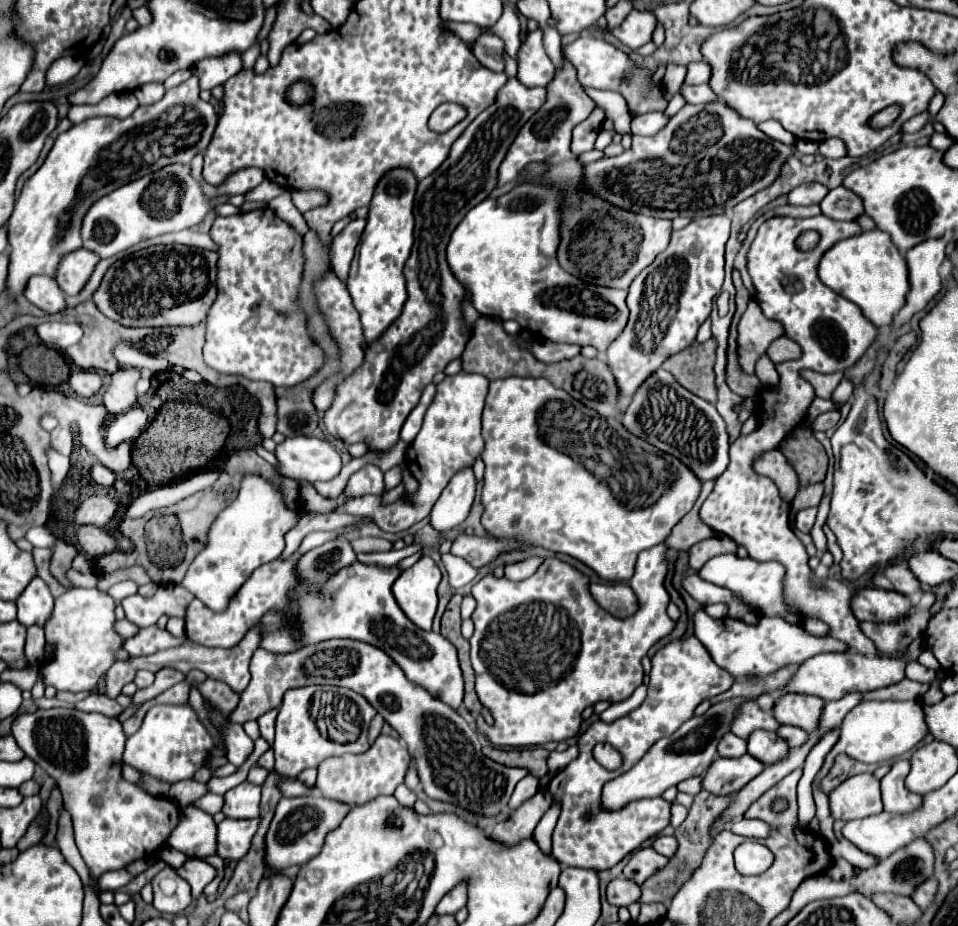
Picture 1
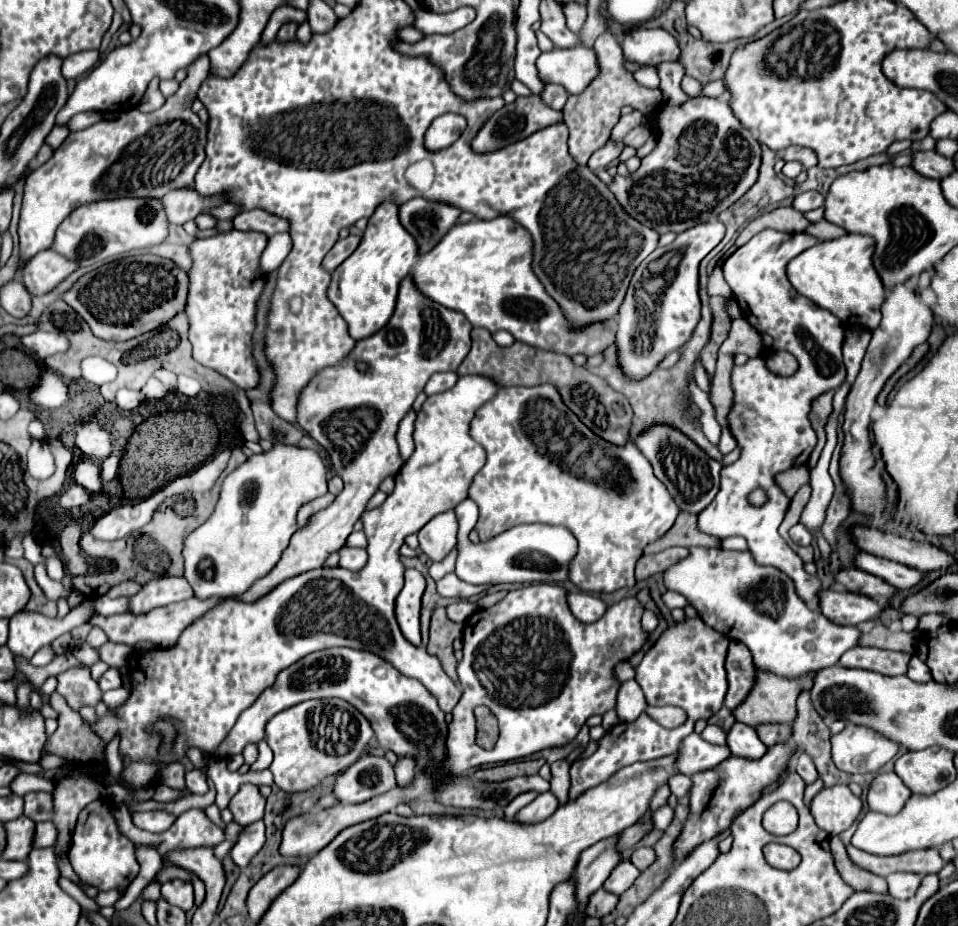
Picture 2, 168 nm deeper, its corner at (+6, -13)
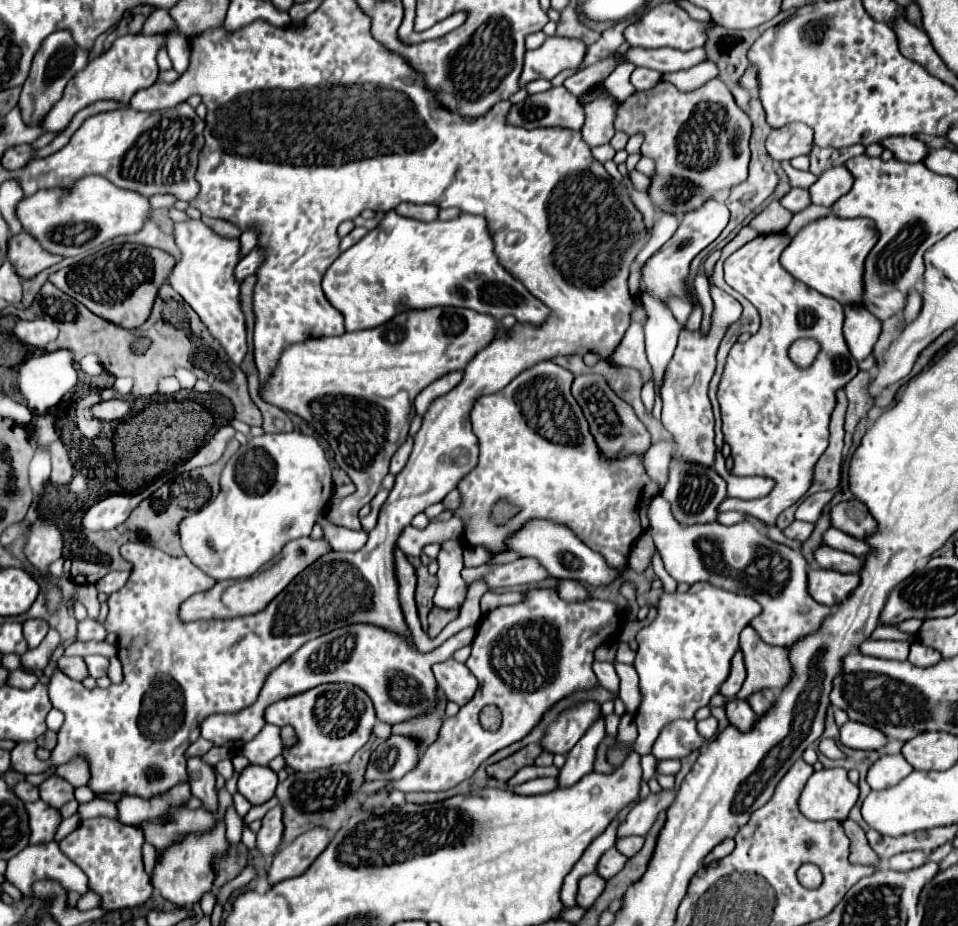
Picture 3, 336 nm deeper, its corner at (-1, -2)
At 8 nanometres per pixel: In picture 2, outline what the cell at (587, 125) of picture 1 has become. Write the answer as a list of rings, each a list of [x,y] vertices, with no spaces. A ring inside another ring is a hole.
[[[605,30],[603,36],[597,38],[595,42],[595,52],[599,60],[599,76],[591,82],[591,86],[579,94],[579,96],[569,96],[565,108],[563,108],[563,120],[569,128],[569,154],[577,164],[587,164],[589,156],[599,150],[611,136],[611,128],[619,120],[619,112],[623,106],[637,108],[643,114],[649,114],[657,110],[663,102],[661,90],[659,88],[645,88],[641,86],[629,70],[623,66],[623,52],[621,46],[617,44],[617,38],[611,34],[611,30]]]

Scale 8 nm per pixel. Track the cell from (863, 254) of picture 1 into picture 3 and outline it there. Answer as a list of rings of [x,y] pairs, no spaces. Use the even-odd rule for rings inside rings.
[[[834,213],[804,225],[782,251],[782,267],[804,285],[836,299],[842,305],[862,301],[864,259],[878,241],[878,231],[870,219],[840,219]]]

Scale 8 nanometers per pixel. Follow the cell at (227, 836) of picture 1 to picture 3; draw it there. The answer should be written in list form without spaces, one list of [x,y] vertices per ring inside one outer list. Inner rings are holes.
[[[282,805],[270,809],[262,819],[262,829],[258,831],[258,849],[264,855],[276,855],[282,843]]]

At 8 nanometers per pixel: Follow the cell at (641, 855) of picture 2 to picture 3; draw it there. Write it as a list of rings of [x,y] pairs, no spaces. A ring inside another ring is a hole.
[[[618,837],[616,839],[616,849],[626,855],[626,857],[632,857],[634,853],[638,853],[638,849],[642,849],[644,845],[644,837]]]

